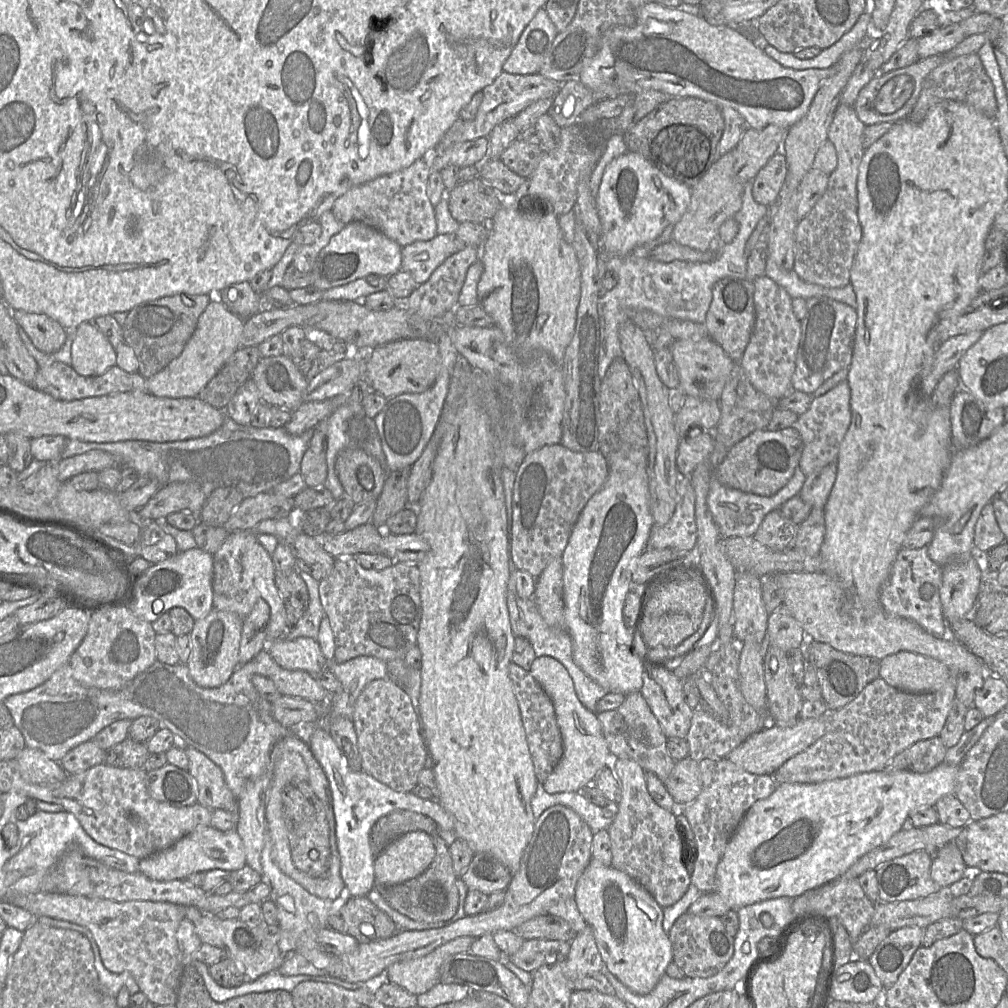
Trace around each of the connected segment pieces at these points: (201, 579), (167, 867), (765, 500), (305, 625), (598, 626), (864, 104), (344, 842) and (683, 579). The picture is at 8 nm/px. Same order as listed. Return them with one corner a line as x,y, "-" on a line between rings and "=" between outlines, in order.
199,548
180,552
174,558
152,564
146,571
139,574
135,584
134,597
127,608
137,617
154,622
162,613
168,613
174,607
184,608
194,620
207,617
214,609
213,605
213,555
=
208,825
196,827
173,846
140,859
138,872
154,880
167,881
186,879
194,872
206,872
213,869
232,872
243,868
245,865
245,849
237,831
221,832
=
800,466
794,471
789,481
771,496
761,496
722,485
712,473
707,496
707,504
712,518
723,538
754,537
764,517
771,511
779,509
790,498
800,494
806,476
=
297,565
295,571
307,585
309,605
295,626
288,629
285,638
293,640
299,637
309,637
317,641
321,621
326,617
319,595
319,581
300,570
=
648,447
617,452
606,459
609,465
607,480
580,513
561,557
564,621
572,640
575,664
607,693
627,695
640,692
643,685
642,675
646,670
644,656
634,650
631,628
624,622
623,607
631,588
629,565
648,549
648,539
654,525
649,500
=
986,34
968,35
947,53
931,55
919,59
909,66
876,74
861,89
856,99
854,105
856,115
865,125
881,122
896,122
908,118
919,99
924,79
934,68
949,58
978,52
987,41
990,41
990,39
=
316,725
308,746
329,782
341,860
340,873
351,896
366,896
376,887
376,855
371,848
370,833
380,817
395,810
409,810
431,818
440,830
454,830
453,819
438,801
419,798
413,792
395,791
364,771
352,771
327,729
321,725
=
682,571
674,581
656,587
649,596
641,624
648,648
678,646
698,629
709,602
709,587
701,573

